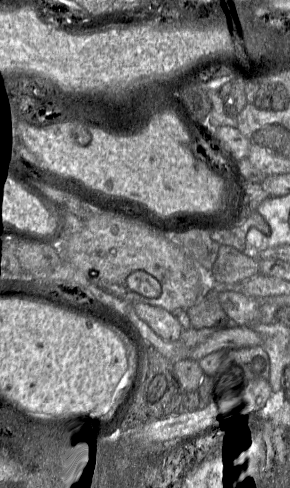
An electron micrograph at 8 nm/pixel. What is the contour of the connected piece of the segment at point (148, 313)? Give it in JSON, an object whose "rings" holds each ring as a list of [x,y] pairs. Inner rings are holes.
{"rings":[[[133,303],[136,315],[153,332],[166,341],[176,341],[182,333],[182,326],[169,311],[146,303]]]}

